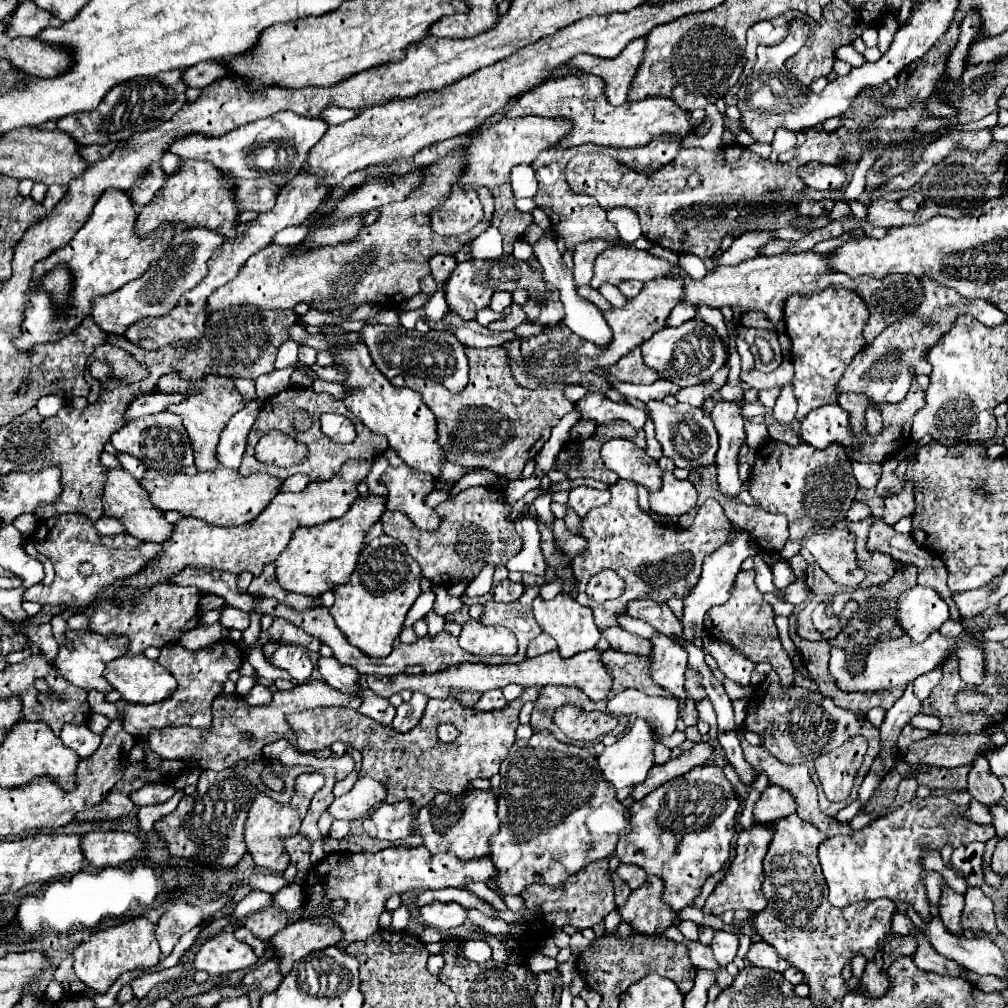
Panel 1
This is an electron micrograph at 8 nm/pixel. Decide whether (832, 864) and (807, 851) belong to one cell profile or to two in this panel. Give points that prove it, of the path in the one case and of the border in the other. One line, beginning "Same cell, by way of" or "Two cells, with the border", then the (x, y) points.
Two cells, with the border (826, 837), (826, 840), (819, 844), (818, 859), (827, 883), (827, 898), (829, 902), (837, 908), (844, 908), (849, 906), (849, 904), (874, 900)

